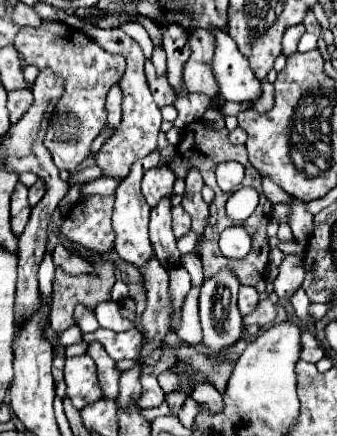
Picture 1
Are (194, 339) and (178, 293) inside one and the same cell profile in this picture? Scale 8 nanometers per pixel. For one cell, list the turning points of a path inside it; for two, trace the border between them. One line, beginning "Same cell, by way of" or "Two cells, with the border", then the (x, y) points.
Two cells, with the border (175, 331), (177, 331), (178, 327), (180, 327), (182, 307), (184, 307), (185, 298), (187, 297), (187, 294), (189, 293), (189, 290), (192, 287)

